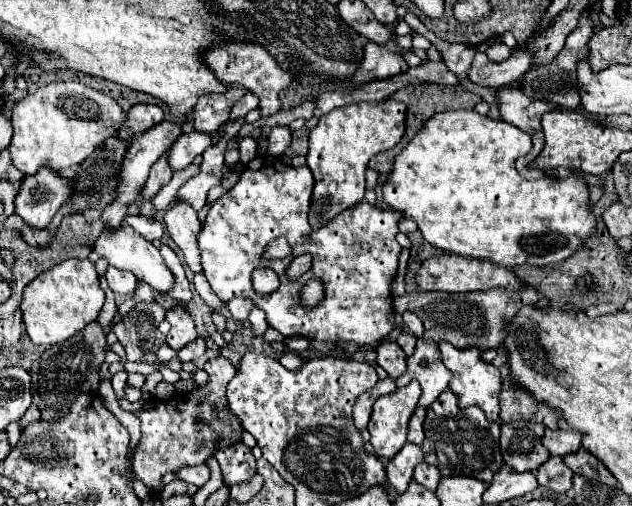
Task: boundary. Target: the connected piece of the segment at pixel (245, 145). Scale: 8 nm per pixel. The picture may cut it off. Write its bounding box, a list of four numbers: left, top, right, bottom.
[238,138,256,164]

